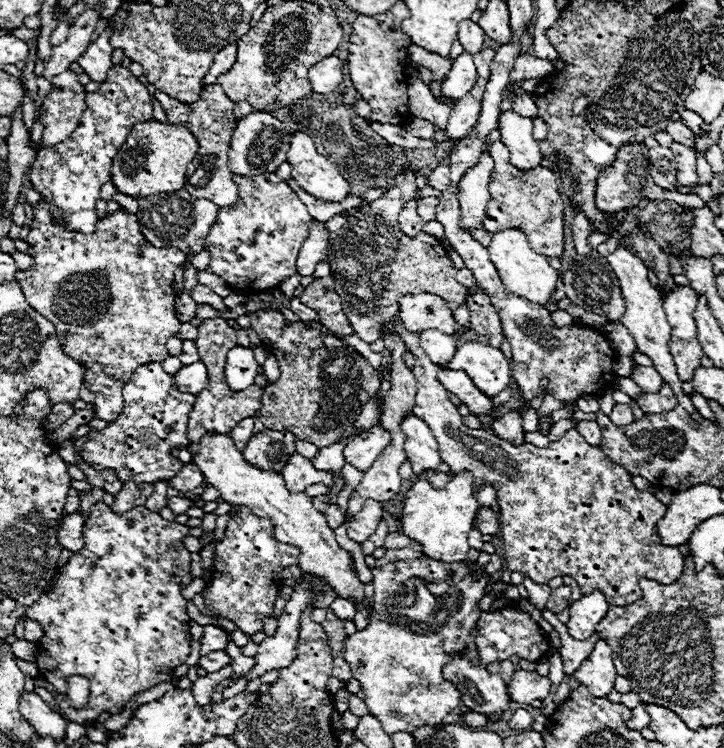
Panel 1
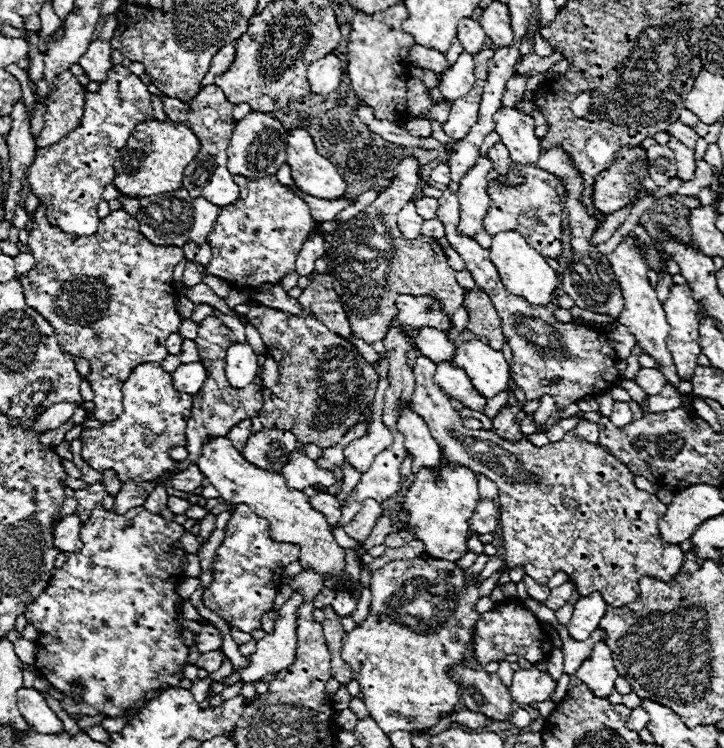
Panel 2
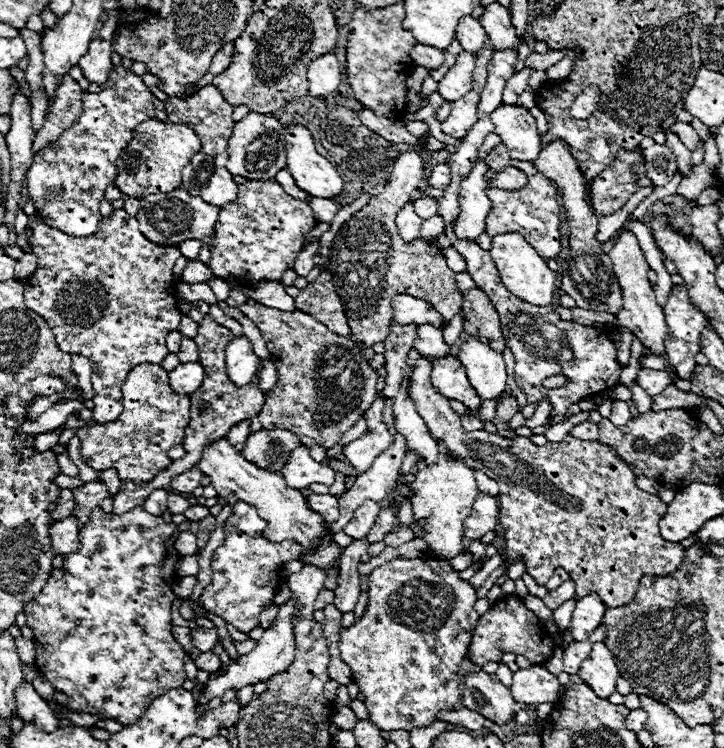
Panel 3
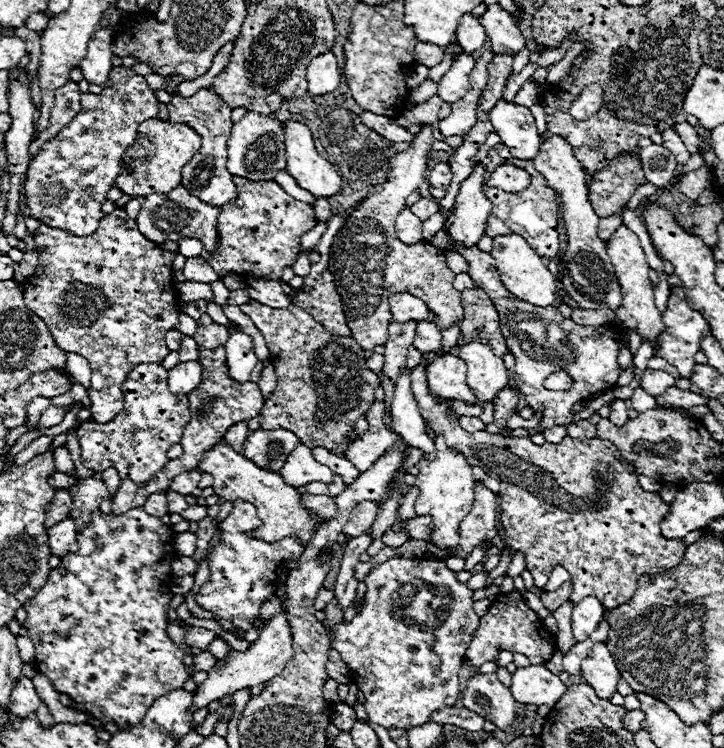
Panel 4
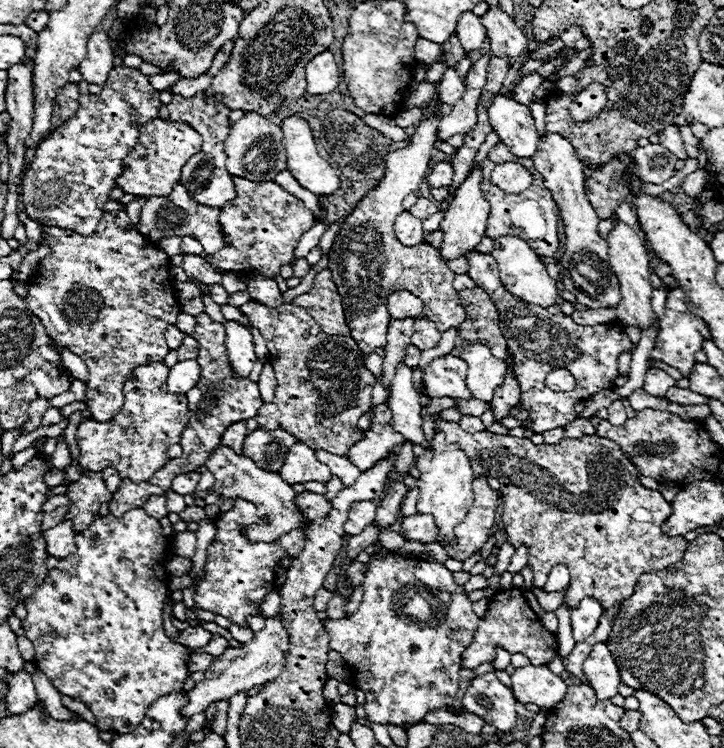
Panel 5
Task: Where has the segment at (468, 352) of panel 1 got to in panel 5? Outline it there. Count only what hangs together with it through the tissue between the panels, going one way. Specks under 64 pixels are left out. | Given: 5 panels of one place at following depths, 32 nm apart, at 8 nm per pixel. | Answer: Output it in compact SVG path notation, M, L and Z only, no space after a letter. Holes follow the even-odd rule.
M468 344L462 348L460 358L468 364L468 388L470 392L484 402L490 402L496 388L504 384L506 362L492 356L490 348L484 344Z

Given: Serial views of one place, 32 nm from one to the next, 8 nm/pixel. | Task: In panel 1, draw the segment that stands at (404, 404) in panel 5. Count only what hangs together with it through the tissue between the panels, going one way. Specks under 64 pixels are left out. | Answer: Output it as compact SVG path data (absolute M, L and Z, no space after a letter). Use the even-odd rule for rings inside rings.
M410 414L402 422L402 432L406 434L404 448L413 472L418 474L422 470L436 470L442 460L440 460L438 442L434 440L430 428L418 416Z

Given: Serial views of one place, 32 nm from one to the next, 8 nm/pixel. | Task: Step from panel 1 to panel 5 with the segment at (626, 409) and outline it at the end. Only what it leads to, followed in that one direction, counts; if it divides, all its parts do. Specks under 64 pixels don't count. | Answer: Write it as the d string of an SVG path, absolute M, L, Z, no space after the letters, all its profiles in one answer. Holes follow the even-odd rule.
M622 400L612 402L612 404L608 406L608 422L614 424L614 426L622 426L626 420L628 420L628 416L626 416L626 410L624 410Z

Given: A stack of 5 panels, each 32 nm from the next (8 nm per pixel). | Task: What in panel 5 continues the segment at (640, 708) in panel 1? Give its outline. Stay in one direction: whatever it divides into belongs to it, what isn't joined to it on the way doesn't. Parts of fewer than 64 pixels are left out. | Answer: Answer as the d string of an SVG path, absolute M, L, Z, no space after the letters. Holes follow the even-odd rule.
M626 710L624 716L622 716L622 720L620 720L620 726L622 726L624 730L628 730L628 732L636 732L640 720L642 720L640 710Z

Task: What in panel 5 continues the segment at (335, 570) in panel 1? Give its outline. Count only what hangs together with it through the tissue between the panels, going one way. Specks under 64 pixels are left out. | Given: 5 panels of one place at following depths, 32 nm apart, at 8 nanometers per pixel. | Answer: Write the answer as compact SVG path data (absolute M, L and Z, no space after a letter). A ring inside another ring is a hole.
M218 446L212 452L212 456L204 462L204 468L214 474L216 482L214 482L212 490L220 492L220 496L244 498L244 500L252 500L254 504L260 504L260 516L268 518L268 524L260 524L260 526L254 524L248 530L244 530L248 540L272 542L272 540L288 534L294 528L302 528L306 532L310 520L296 506L296 492L292 490L292 486L286 484L276 472L268 472L268 470L258 468L250 458L236 454L236 452L232 452L232 448L226 448L226 446Z

